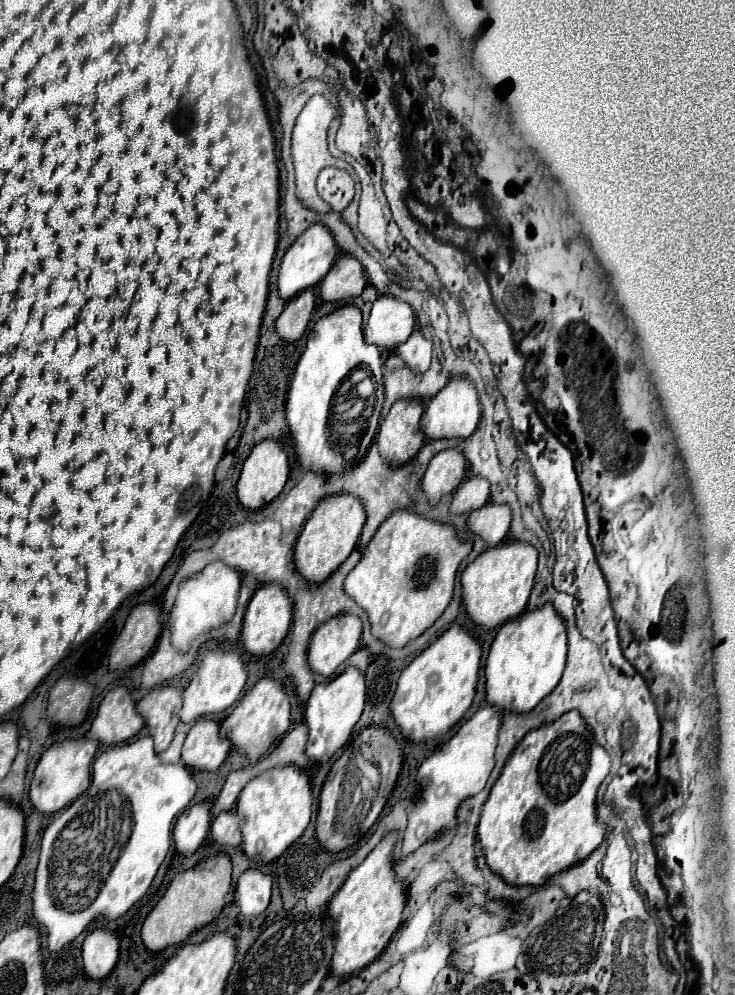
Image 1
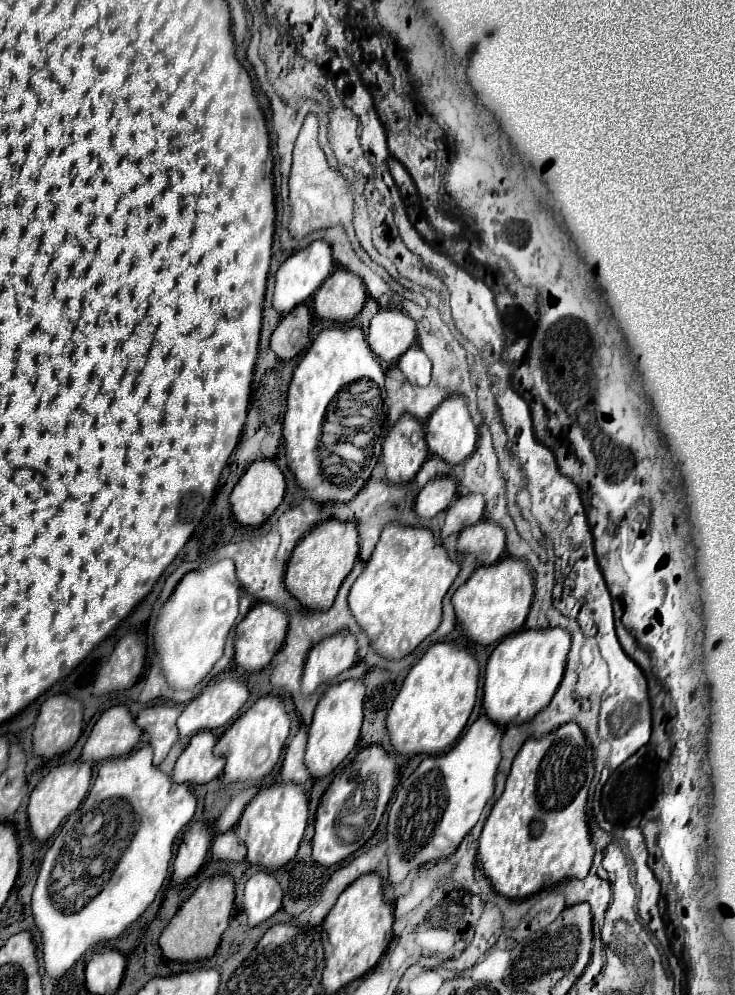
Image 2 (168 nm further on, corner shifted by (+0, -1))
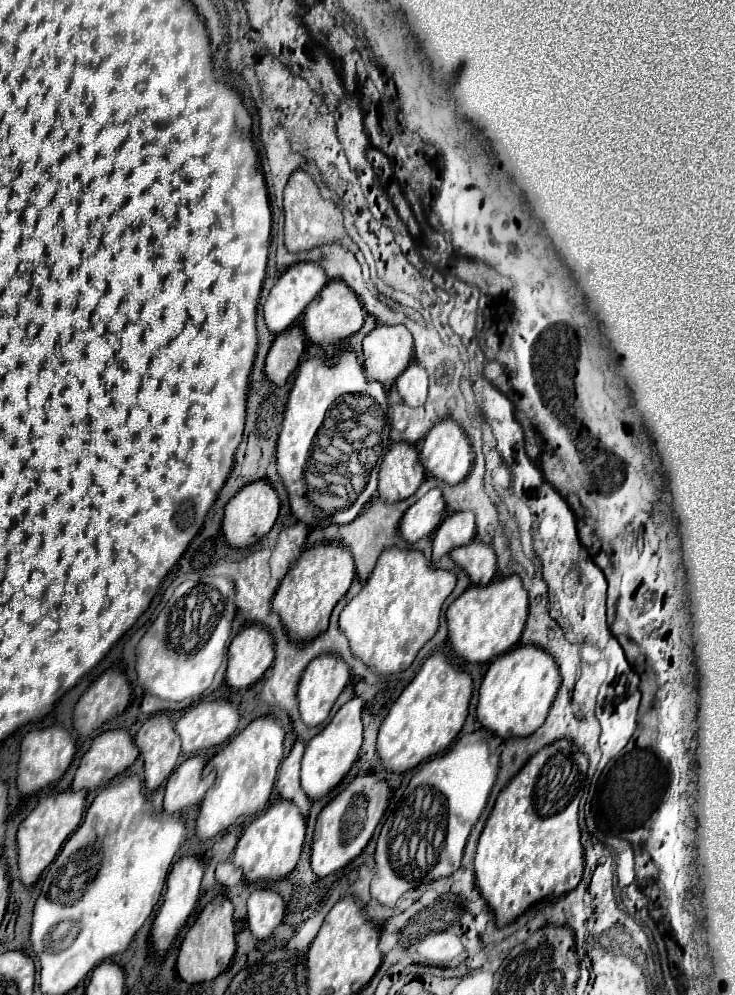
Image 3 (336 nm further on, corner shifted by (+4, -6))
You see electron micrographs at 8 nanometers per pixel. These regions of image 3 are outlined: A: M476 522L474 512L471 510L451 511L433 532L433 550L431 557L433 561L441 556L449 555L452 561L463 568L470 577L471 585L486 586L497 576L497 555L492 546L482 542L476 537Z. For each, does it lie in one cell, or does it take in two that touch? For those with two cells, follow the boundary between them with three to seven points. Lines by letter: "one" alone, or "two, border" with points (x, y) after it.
A: two, border (475, 537), (464, 545), (455, 547), (449, 554)

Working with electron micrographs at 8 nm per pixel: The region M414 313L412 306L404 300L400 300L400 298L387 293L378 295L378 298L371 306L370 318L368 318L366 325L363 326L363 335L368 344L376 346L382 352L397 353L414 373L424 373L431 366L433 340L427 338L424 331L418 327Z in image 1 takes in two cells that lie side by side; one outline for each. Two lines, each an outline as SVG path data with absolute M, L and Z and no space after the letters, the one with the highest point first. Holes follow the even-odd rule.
M387 293L378 295L378 298L371 306L370 318L368 318L366 325L363 326L365 341L381 349L384 353L394 352L398 344L408 340L414 329L417 329L417 318L415 318L414 313L412 306L404 300L400 300L400 298Z
M417 327L408 340L398 344L395 353L406 363L414 373L424 373L431 366L433 356L433 340L424 335L424 331Z

